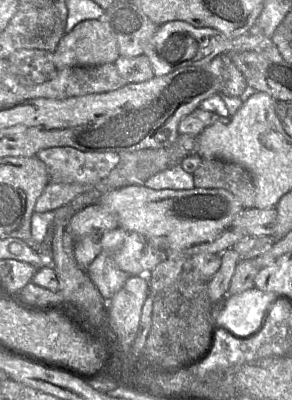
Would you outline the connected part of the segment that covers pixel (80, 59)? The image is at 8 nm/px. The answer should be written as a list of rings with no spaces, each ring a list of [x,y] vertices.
[[[91,19],[80,22],[61,38],[53,53],[53,62],[59,70],[114,63],[119,56],[110,27],[101,19]]]

